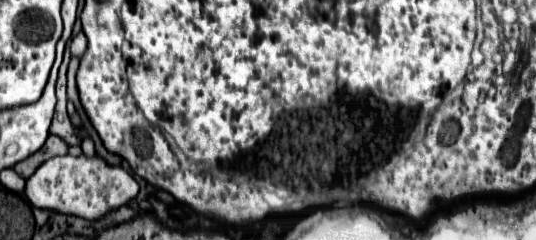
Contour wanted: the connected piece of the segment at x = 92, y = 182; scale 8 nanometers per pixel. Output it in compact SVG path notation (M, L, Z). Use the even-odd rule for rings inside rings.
M54 157L40 165L36 173L26 181L24 189L28 201L38 209L50 209L56 213L76 215L88 221L98 221L110 211L128 205L138 195L138 183L130 173L120 167L110 167L100 157Z

